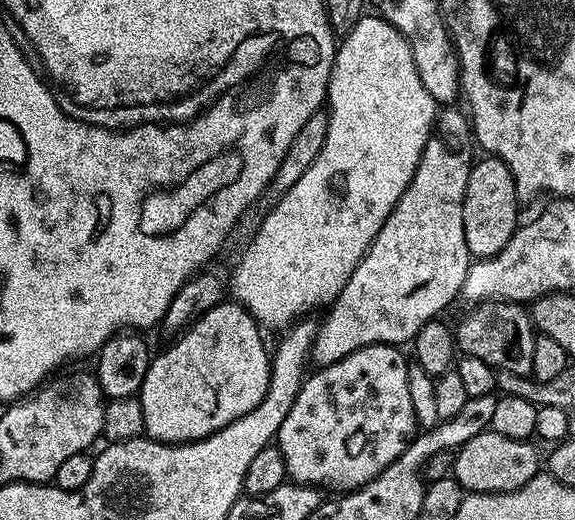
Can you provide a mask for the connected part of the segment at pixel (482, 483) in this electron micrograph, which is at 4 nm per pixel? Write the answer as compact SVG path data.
M487 430L457 449L452 475L463 491L479 493L514 492L539 473L541 459L531 441L507 438Z

